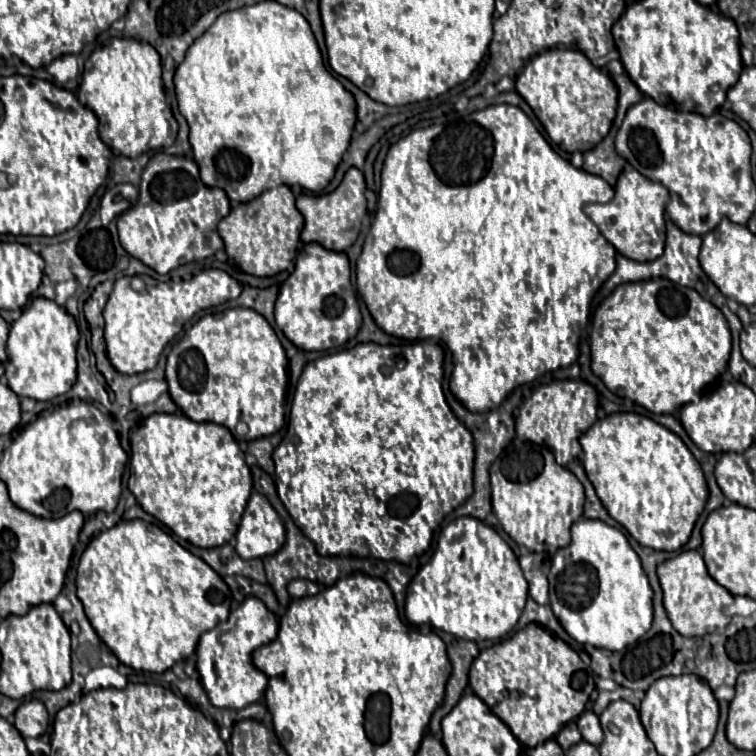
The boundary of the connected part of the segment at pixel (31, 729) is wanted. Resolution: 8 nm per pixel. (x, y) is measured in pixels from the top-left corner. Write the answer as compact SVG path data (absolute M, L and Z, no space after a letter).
M30 699L16 709L16 729L22 737L40 737L48 727L48 713L42 701Z

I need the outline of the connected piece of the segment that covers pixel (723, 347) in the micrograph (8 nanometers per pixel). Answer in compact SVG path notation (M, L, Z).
M646 279L618 285L596 309L590 333L592 373L598 375L606 387L646 407L650 413L676 413L692 401L708 383L718 379L730 359L732 337L728 321L710 301L702 299L694 289L672 283L670 279Z

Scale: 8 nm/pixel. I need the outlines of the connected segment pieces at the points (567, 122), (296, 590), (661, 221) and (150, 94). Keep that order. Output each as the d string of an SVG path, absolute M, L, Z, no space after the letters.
M548 49L530 59L530 63L524 67L524 71L516 77L516 91L524 97L524 101L532 107L534 115L540 119L544 125L548 137L566 153L574 151L588 151L596 143L600 143L606 133L610 131L610 125L616 115L616 101L618 101L618 89L612 81L612 77L594 67L590 59L576 51L576 49Z
M296 579L290 583L290 593L292 597L304 597L304 595L316 595L318 585L308 581L308 579Z
M636 169L622 171L616 183L616 195L610 203L594 203L586 207L588 217L596 223L602 235L628 259L654 261L664 253L666 245L666 203L670 199L668 189L656 183Z
M112 37L104 45L96 47L92 51L92 55L88 57L88 61L84 63L84 75L82 75L78 99L84 107L88 107L96 113L96 117L100 121L100 125L98 125L100 139L110 149L116 149L120 155L134 159L148 149L170 147L176 141L178 123L172 115L172 109L166 103L164 85L162 85L162 59L150 43L136 41L136 39Z

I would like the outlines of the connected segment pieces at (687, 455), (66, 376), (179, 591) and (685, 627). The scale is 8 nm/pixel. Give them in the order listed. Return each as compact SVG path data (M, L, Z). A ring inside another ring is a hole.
M612 413L596 421L582 437L583 466L596 495L628 533L656 551L680 549L708 501L708 485L700 463L684 441L638 413Z
M34 297L30 307L12 323L8 337L8 387L18 397L32 397L38 401L54 399L66 393L76 383L76 345L80 333L74 317L66 307L46 297Z
M122 519L90 541L80 557L76 587L92 627L110 651L124 665L152 673L164 673L176 661L188 659L194 653L200 635L228 617L232 601L228 585L210 565L178 545L158 525L142 519Z
M682 551L672 559L666 559L658 565L658 579L664 591L664 607L666 613L680 635L706 635L716 629L722 629L730 623L728 607L734 603L734 595L716 583L704 565L700 551Z

